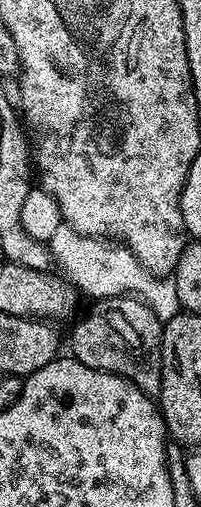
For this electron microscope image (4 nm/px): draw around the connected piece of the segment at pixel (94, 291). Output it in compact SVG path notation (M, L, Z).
M69 232L66 235L66 244L73 246L74 252L77 253L77 259L73 262L73 278L71 277L72 285L76 289L78 286L85 293L91 294L91 298L95 300L108 297L137 298L143 304L147 304L147 308L151 308L151 312L155 312L155 316L163 324L182 313L175 284L144 270L129 250L117 244L106 244L95 238L87 238L83 234Z

